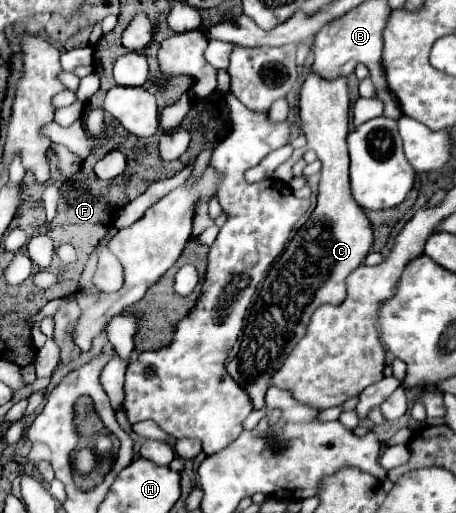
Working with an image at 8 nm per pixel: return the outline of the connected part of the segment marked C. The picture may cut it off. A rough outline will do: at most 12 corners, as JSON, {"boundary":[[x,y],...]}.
{"boundary":[[312,68],[300,130],[318,204],[272,268],[226,370],[266,406],[312,312],[374,236],[348,182],[348,82]]}

